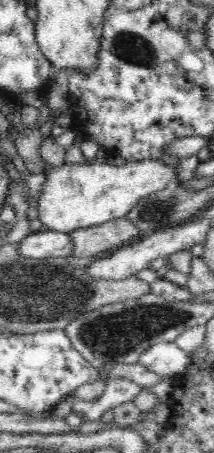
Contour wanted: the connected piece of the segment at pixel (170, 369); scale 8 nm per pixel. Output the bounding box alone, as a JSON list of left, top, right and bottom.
[138,341,190,379]

